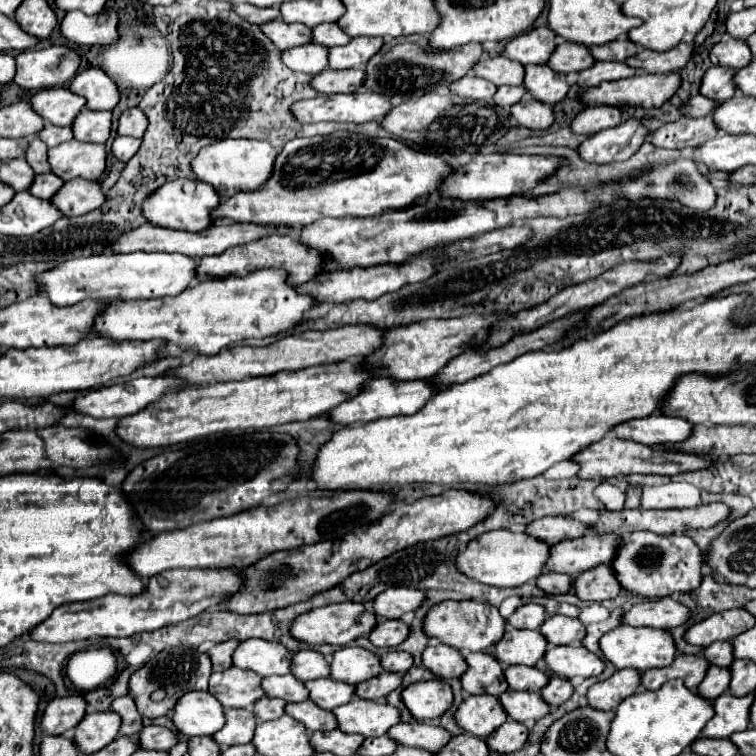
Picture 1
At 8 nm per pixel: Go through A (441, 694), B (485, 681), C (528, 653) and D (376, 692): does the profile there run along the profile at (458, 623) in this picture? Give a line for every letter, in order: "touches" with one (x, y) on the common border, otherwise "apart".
A: apart
B: touches (476, 651)
C: touches (501, 637)
D: apart

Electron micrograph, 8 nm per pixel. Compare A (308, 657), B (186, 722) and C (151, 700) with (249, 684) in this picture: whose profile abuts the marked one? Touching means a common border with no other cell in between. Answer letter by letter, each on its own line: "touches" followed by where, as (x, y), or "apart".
A: apart
B: touches (216, 698)
C: touches (208, 681)

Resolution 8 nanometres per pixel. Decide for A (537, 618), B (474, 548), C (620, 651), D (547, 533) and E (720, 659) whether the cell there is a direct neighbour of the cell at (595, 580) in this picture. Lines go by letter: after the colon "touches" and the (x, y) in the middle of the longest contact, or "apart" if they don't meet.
A: apart
B: apart
C: apart
D: apart
E: apart

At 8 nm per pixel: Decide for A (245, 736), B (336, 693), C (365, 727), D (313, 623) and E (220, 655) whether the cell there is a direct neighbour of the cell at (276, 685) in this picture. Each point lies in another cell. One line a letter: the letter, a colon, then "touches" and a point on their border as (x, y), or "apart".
A: apart
B: touches (307, 690)
C: apart
D: apart
E: apart

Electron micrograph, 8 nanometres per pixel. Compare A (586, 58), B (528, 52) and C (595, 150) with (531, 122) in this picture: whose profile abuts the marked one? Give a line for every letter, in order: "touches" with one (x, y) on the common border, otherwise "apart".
A: apart
B: apart
C: apart

